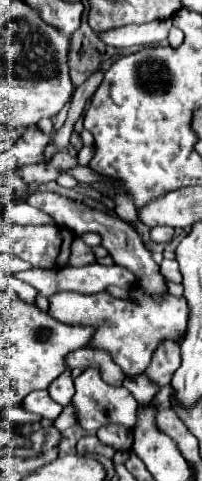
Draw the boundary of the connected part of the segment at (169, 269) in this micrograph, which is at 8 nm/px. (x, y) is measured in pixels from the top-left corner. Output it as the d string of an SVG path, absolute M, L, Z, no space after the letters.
M165 259L165 261L161 263L161 273L163 273L163 277L173 279L175 283L181 283L181 281L183 281L181 271L179 271L179 263L177 263L177 261L169 261L169 259Z

